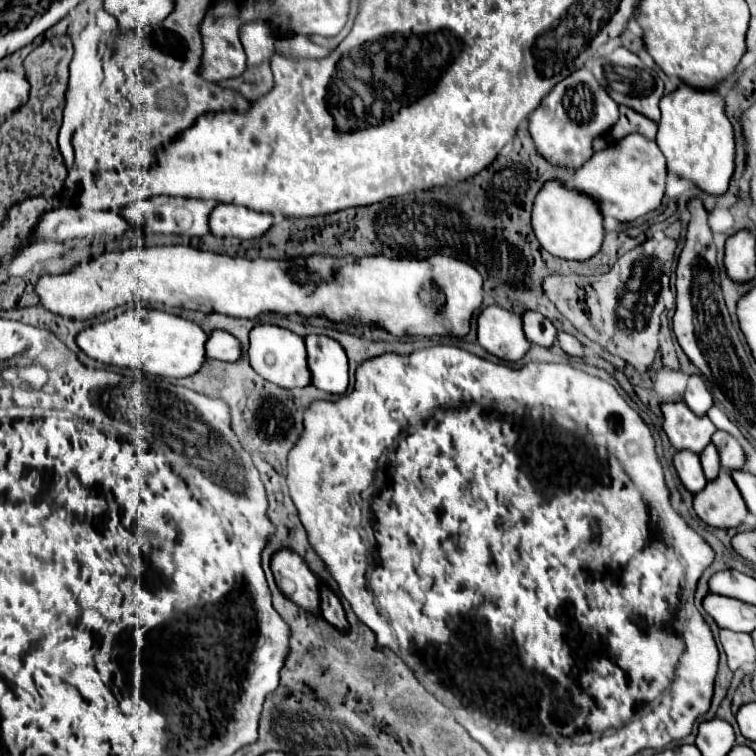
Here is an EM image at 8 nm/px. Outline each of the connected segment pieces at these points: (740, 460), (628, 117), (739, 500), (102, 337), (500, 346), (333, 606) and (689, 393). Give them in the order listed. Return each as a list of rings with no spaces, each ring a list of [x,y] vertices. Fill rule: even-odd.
[[[715,432],[713,434],[713,444],[719,450],[721,456],[721,466],[727,470],[743,470],[745,468],[745,452],[741,444],[727,432]]]
[[[621,106],[621,116],[617,120],[617,126],[613,126],[611,136],[617,138],[617,140],[621,140],[621,138],[625,138],[625,136],[629,136],[633,132],[637,132],[637,134],[653,140],[655,134],[657,134],[657,124],[649,122],[649,118],[637,114],[635,110],[629,110],[627,106]]]
[[[721,470],[715,480],[695,494],[693,508],[705,524],[715,528],[737,528],[747,516],[743,496],[727,470]]]
[[[151,308],[129,310],[109,322],[91,326],[77,336],[79,348],[93,360],[121,368],[137,368],[145,374],[185,378],[201,370],[205,362],[207,334],[195,322]]]
[[[497,304],[479,314],[477,338],[489,354],[507,362],[519,360],[531,346],[521,330],[521,318]]]
[[[321,584],[321,616],[331,626],[335,626],[339,632],[349,630],[349,622],[345,618],[345,612],[343,612],[343,606],[341,606],[339,598],[325,584]]]
[[[689,376],[687,380],[687,388],[683,394],[685,404],[695,412],[695,414],[705,414],[711,406],[713,406],[713,396],[707,390],[705,382],[699,376]]]

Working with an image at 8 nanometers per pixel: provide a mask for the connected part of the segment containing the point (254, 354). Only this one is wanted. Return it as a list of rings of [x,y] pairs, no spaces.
[[[255,326],[249,336],[249,360],[253,370],[265,380],[283,388],[305,388],[311,384],[311,372],[307,366],[307,350],[301,336],[279,326]]]

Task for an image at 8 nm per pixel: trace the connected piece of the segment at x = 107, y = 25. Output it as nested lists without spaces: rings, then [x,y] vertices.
[[[99,10],[99,12],[97,12],[97,26],[99,26],[105,34],[111,34],[111,32],[117,30],[117,20],[115,20],[111,14],[107,14],[105,10]]]

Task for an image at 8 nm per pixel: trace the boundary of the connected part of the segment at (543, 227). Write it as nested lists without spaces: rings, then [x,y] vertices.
[[[547,182],[541,194],[537,194],[531,226],[541,248],[553,254],[555,258],[563,258],[563,260],[589,260],[599,252],[601,242],[605,238],[603,218],[601,214],[597,214],[597,206],[593,206],[589,198],[581,198],[581,194],[573,194],[573,190],[569,190],[561,182]]]

